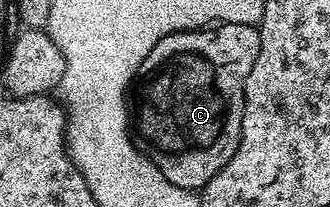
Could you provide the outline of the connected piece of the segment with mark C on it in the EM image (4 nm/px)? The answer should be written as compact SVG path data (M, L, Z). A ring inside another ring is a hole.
M222 23L198 31L179 31L173 35L167 35L166 37L162 37L162 41L158 41L158 45L154 45L154 49L150 49L146 61L142 61L142 65L136 74L134 90L130 95L130 103L134 108L135 138L142 144L143 150L146 152L148 158L155 163L158 170L160 170L162 177L166 177L166 181L170 181L174 185L178 185L187 191L202 189L218 172L220 172L222 165L226 165L226 161L230 161L230 157L234 157L234 153L238 149L240 134L242 133L244 86L246 85L246 77L250 77L250 69L254 69L254 61L258 61L259 48L260 33L255 26Z

